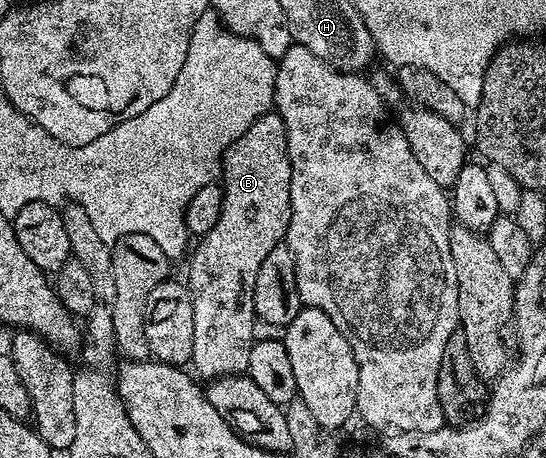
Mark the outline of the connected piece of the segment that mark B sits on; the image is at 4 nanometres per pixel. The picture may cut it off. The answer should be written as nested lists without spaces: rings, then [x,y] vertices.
[[[269,112],[256,118],[254,124],[250,124],[250,128],[246,128],[242,136],[238,136],[238,140],[228,145],[222,163],[222,187],[224,199],[221,216],[214,228],[195,243],[187,259],[189,262],[186,285],[192,293],[194,308],[194,352],[190,366],[204,380],[235,378],[247,371],[250,348],[254,341],[252,333],[258,320],[254,308],[254,280],[258,280],[258,268],[262,268],[262,260],[266,260],[268,253],[285,241],[288,233],[292,215],[290,156],[286,144],[286,124],[282,124],[280,114]]]

